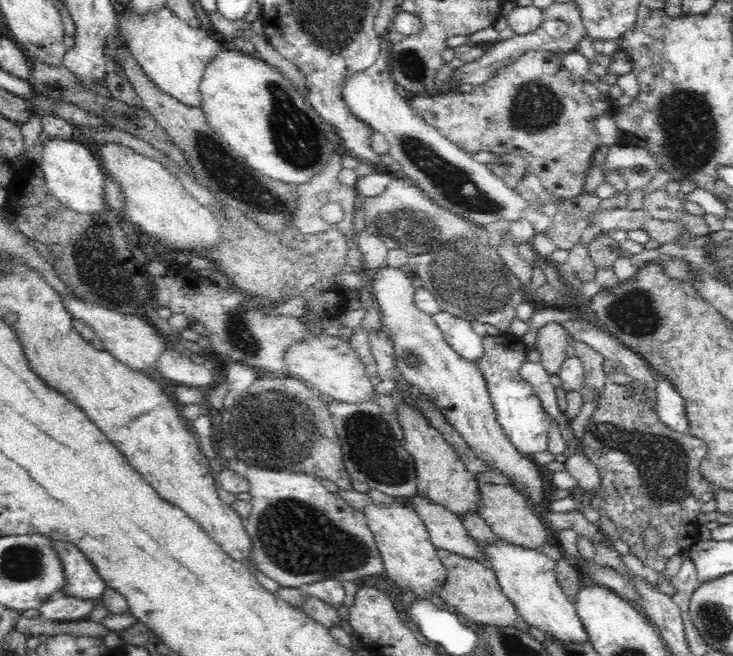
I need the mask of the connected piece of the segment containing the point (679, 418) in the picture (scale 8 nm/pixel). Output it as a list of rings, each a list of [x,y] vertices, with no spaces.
[[[660,377],[656,384],[656,413],[659,419],[678,433],[689,434],[683,396],[670,380]]]

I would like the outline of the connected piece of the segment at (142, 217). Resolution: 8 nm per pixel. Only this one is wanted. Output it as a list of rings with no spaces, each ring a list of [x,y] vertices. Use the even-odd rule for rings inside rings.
[[[104,142],[99,143],[98,148],[99,164],[104,172],[104,176],[110,175],[118,187],[122,187],[124,193],[124,208],[121,218],[132,222],[136,225],[136,229],[141,232],[144,237],[154,237],[152,240],[158,242],[163,247],[169,248],[171,251],[198,251],[199,249],[206,249],[206,246],[215,246],[218,243],[218,235],[216,224],[214,222],[214,215],[206,207],[192,195],[186,191],[183,185],[176,176],[174,176],[162,163],[153,158],[144,156],[134,152],[127,146],[122,146],[118,143]]]

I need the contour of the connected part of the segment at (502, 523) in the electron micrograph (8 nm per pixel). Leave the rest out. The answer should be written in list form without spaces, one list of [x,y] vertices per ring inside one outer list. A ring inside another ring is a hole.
[[[480,484],[480,508],[479,515],[490,525],[492,531],[506,542],[512,542],[514,546],[529,547],[530,550],[542,549],[544,544],[555,543],[552,535],[548,533],[544,521],[533,514],[530,506],[527,506],[526,498],[518,494],[517,490],[500,484]]]

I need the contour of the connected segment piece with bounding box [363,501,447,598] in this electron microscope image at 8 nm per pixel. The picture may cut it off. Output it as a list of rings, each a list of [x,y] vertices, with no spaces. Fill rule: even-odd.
[[[403,501],[388,505],[371,503],[363,508],[363,514],[374,535],[376,546],[382,553],[386,576],[398,582],[398,586],[415,592],[418,598],[438,594],[438,588],[443,586],[444,579],[447,578],[447,568],[438,556],[437,548],[421,517]]]

